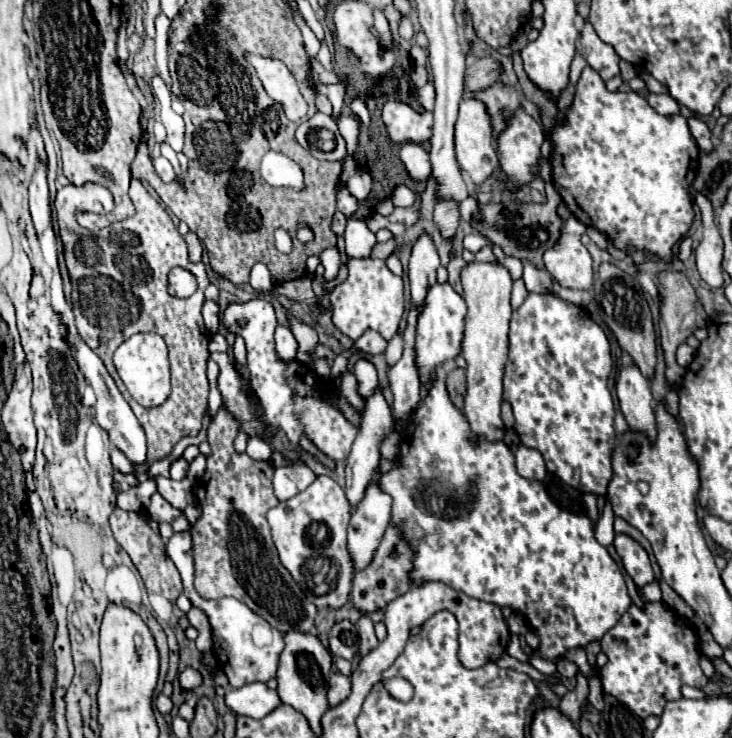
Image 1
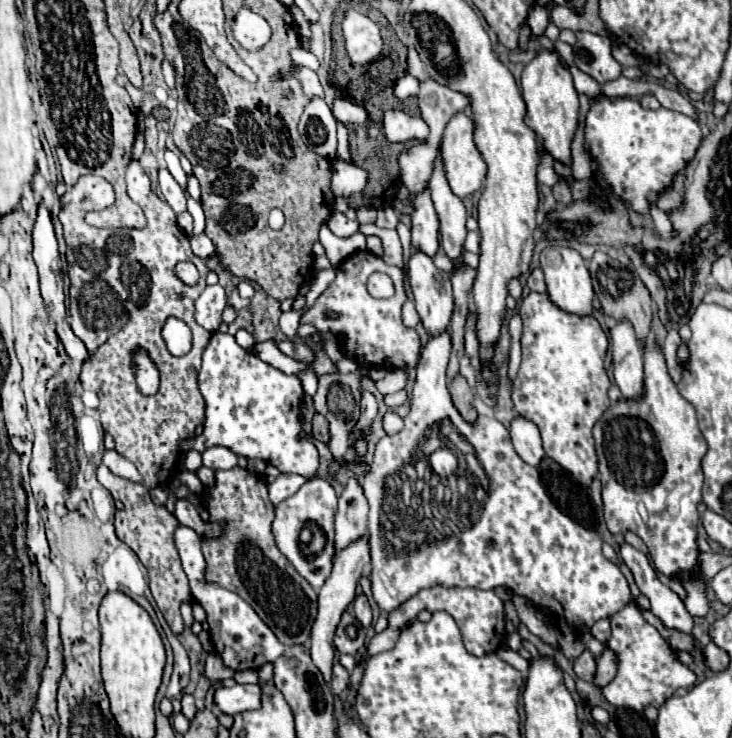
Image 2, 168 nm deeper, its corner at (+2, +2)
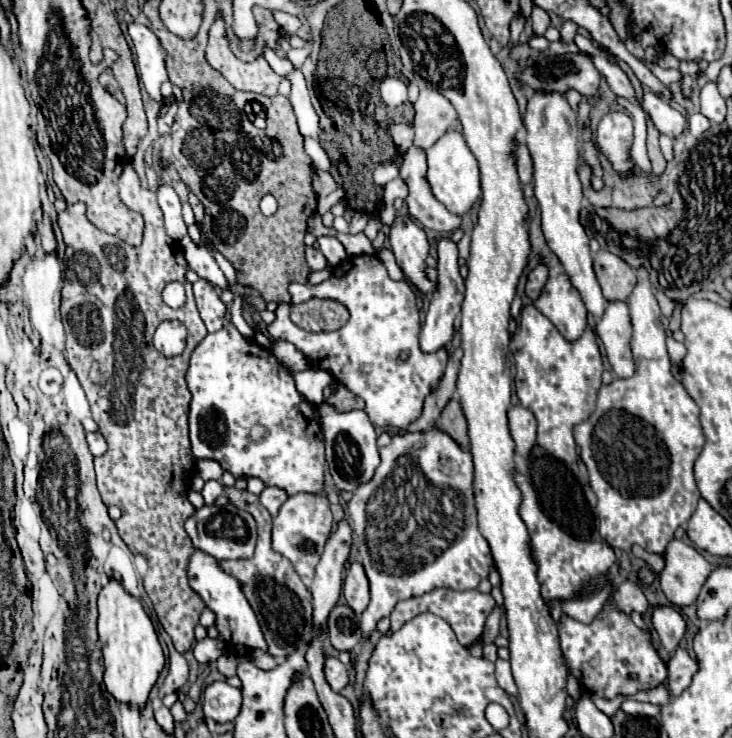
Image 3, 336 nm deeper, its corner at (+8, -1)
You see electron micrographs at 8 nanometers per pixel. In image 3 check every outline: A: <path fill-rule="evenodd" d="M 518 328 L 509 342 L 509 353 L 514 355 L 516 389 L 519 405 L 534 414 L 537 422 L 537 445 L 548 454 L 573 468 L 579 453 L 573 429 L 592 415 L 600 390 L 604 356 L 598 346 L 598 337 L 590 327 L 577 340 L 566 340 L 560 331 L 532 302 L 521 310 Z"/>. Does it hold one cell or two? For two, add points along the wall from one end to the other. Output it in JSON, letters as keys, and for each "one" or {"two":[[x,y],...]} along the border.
{"A":"one"}

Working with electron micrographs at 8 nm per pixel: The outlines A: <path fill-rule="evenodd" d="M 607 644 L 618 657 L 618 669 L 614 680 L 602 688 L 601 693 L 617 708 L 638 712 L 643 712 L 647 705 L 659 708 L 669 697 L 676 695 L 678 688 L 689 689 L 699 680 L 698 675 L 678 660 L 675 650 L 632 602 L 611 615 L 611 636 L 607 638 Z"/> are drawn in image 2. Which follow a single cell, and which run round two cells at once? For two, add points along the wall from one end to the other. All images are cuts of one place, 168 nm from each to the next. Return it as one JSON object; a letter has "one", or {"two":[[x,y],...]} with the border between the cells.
{"A":"one"}

